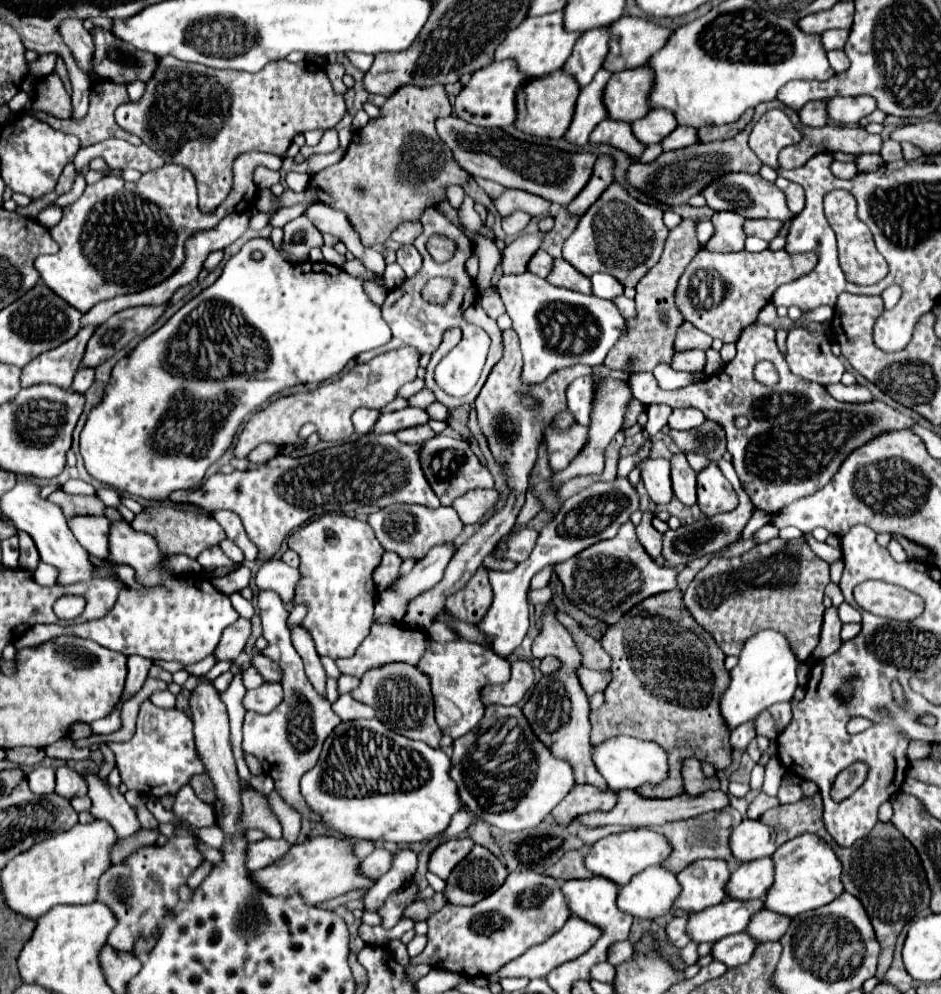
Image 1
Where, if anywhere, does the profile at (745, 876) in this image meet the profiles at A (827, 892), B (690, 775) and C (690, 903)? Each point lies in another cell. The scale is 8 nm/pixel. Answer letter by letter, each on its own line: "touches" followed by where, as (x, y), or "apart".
A: touches (774, 876)
B: apart
C: touches (727, 884)

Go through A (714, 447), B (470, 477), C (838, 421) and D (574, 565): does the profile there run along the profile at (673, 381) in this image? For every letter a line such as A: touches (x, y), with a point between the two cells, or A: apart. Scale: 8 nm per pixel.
A: apart
B: apart
C: touches (674, 389)
D: apart

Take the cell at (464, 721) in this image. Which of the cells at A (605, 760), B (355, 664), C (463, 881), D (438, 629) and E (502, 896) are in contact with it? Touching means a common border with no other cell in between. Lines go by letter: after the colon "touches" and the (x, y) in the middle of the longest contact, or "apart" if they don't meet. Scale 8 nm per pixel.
A: apart
B: touches (423, 652)
C: apart
D: touches (444, 641)
E: apart

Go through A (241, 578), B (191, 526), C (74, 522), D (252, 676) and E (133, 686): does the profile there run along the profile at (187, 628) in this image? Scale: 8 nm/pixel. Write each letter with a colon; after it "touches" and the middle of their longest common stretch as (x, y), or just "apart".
A: touches (218, 588)
B: touches (153, 537)
C: touches (107, 541)
D: apart
E: touches (141, 655)

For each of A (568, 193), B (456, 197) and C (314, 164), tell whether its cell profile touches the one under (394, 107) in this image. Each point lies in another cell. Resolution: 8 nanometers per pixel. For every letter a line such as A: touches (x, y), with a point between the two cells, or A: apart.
A: touches (447, 145)
B: touches (450, 185)
C: touches (330, 165)

